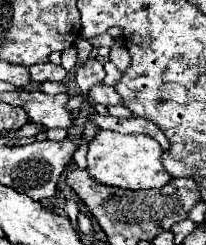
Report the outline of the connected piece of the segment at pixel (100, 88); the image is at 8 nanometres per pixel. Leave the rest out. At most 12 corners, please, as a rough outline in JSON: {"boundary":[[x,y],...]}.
{"boundary":[[98,84],[90,90],[94,104],[122,104],[112,86]]}

